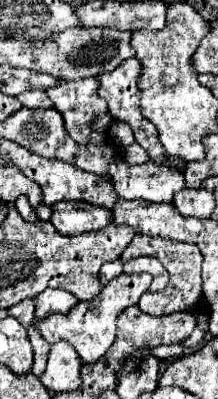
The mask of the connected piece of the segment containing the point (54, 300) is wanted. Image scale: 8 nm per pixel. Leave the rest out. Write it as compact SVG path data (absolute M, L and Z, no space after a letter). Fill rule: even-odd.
M46 289L40 293L40 297L36 297L36 313L32 325L36 327L54 313L68 313L76 303L78 299L64 289Z

